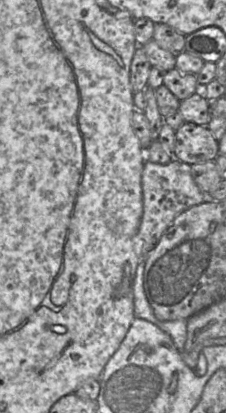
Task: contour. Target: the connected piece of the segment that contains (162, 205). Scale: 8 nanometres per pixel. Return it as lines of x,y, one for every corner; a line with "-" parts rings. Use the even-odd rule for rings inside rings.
173,159
169,164
162,165
146,162
142,173
143,215
135,236
135,252
139,262
146,261
148,255
157,246
165,231
171,226
173,220
187,209
205,202
205,193
195,183
192,176
191,165

